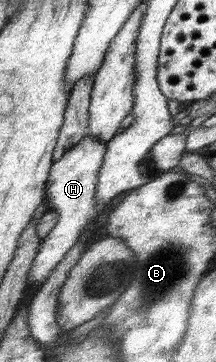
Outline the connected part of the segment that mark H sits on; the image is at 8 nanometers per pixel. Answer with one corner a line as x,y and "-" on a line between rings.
86,136
80,143
65,152
60,160
54,161
51,167
51,178
47,186
48,201
46,206
52,212
58,213
56,226
42,238
38,252
34,257
29,275
29,286
26,290
26,298
30,296
46,282
51,272
59,266
67,252
78,242
81,232
87,224
97,217
95,192
99,184
99,172
103,166
103,159
107,152
107,142
96,140
92,136

